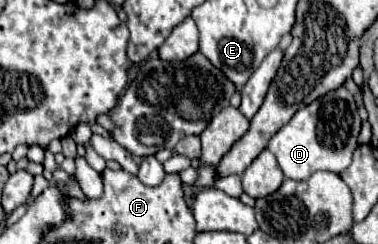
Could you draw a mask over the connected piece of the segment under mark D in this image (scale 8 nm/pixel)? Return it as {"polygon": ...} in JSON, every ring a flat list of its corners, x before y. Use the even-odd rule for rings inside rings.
{"polygon":[[339,87,299,109,293,115,293,119,273,135,267,149,277,157,285,177,307,181,311,173,319,169,333,173,341,173,343,169,347,169,351,165,351,155,359,145,357,143,359,129,361,129,361,119,357,113,355,97,347,91,347,87],[319,119,321,119,321,143,317,137]]}

